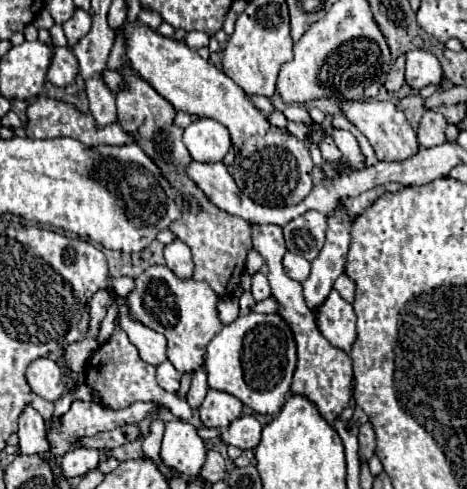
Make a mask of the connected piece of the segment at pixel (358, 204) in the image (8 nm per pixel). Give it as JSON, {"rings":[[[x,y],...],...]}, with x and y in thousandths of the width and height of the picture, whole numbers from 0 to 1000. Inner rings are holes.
{"rings":[[[835,372],[822,378],[809,380],[801,384],[801,389],[788,389],[788,393],[779,393],[779,397],[771,397],[771,401],[762,401],[762,405],[749,405],[745,413],[741,413],[741,421],[745,421],[745,434],[754,438],[754,442],[767,442],[767,438],[775,438],[805,405],[814,405],[827,393],[848,393],[861,387],[863,380],[850,372]]]}

